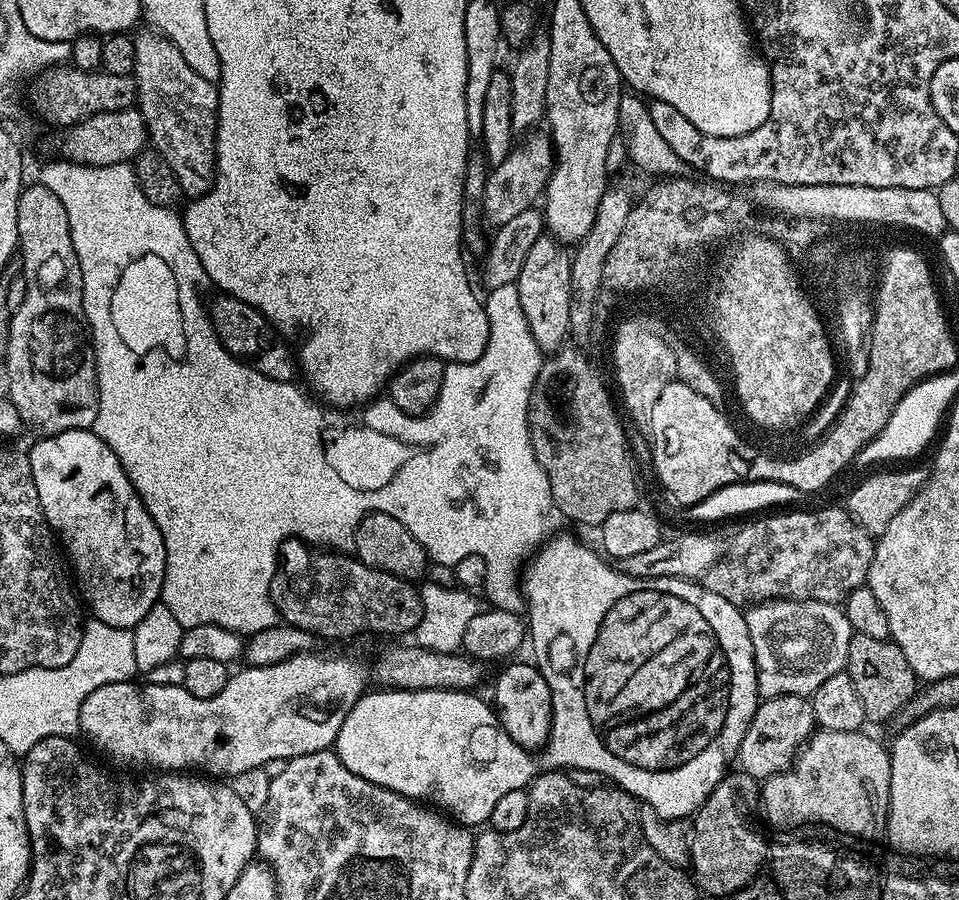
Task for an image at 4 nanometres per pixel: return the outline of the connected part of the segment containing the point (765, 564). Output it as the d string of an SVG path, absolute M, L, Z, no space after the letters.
M843 507L820 508L817 512L790 511L794 510L781 511L781 516L764 514L753 519L756 520L753 524L746 525L708 572L707 588L714 594L722 594L722 598L732 604L751 606L763 600L817 600L840 604L854 590L865 587L876 549L873 533L860 527Z

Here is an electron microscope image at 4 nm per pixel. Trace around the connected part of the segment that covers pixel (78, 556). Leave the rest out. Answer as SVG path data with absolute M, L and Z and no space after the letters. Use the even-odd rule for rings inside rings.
M86 428L66 430L57 436L44 436L37 440L40 441L33 446L32 452L27 453L27 458L34 474L34 486L38 486L38 502L46 522L52 527L53 533L58 534L59 543L70 561L75 583L84 587L92 603L91 615L110 626L133 629L160 600L164 581L164 570L161 567L164 545L160 543L158 526L136 495L130 478L120 465L120 459L95 431ZM107 564L116 568L116 572L109 576ZM107 592L117 596L116 604L104 605L104 595Z

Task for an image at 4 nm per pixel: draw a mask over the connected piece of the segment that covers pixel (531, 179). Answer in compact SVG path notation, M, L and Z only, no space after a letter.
M531 133L525 139L529 139L528 141L522 146L513 147L511 154L489 171L483 188L481 217L492 228L506 224L511 218L530 208L547 188L554 167L554 149L551 139L545 133L538 133Z

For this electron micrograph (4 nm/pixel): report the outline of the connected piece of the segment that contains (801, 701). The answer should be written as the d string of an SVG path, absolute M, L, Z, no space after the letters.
M769 696L756 705L756 713L742 734L740 748L736 751L739 771L754 777L757 782L785 772L796 759L809 736L817 727L812 701L807 696Z

